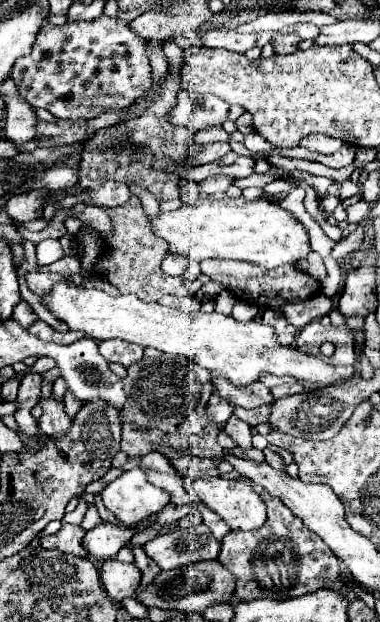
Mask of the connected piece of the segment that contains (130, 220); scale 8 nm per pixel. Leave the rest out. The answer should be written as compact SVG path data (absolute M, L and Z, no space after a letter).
M133 195L127 205L105 211L113 219L115 231L107 239L107 253L95 265L95 273L115 285L121 293L135 293L139 299L149 303L159 301L165 293L177 297L189 295L189 281L185 277L169 277L161 271L161 261L167 255L167 243L153 235L139 199Z

